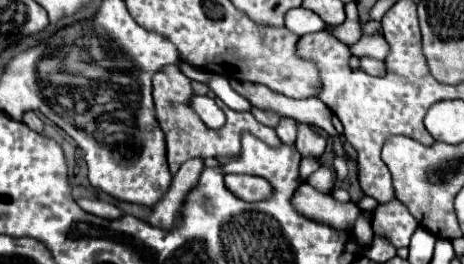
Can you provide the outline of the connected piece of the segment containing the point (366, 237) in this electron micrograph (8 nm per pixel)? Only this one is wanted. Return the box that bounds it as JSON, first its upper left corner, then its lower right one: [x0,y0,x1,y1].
[352,215,374,247]

